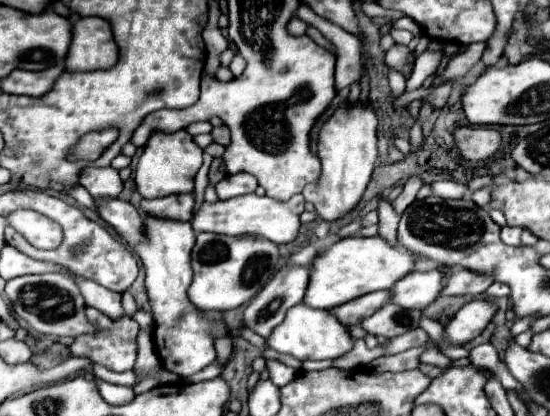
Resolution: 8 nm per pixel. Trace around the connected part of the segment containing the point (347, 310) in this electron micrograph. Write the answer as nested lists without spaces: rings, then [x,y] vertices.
[[[376,291],[372,295],[364,295],[360,299],[348,301],[332,311],[336,311],[336,317],[344,323],[344,325],[356,325],[364,319],[368,319],[372,315],[372,311],[376,313],[382,305],[386,305],[392,299],[392,291]]]

